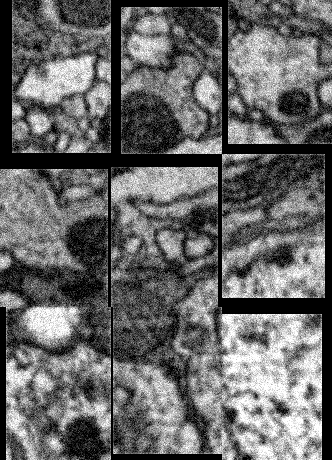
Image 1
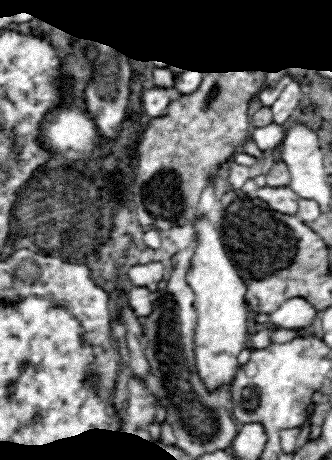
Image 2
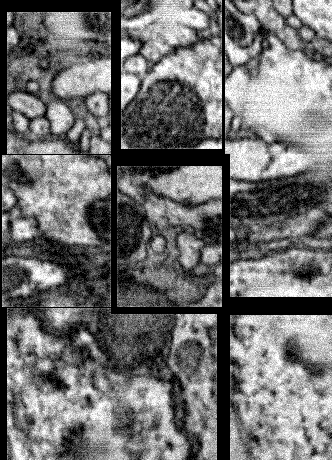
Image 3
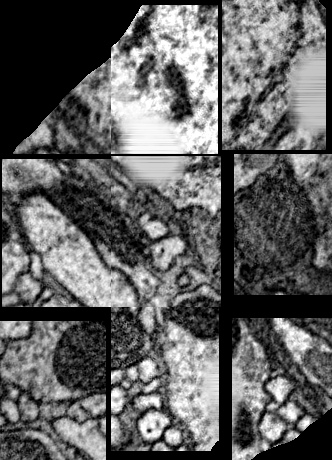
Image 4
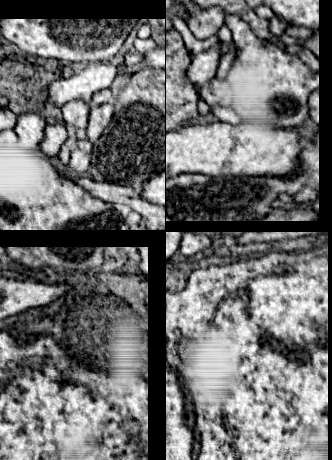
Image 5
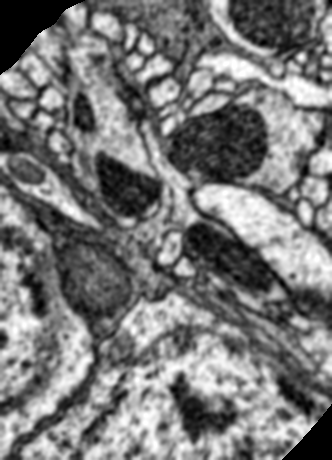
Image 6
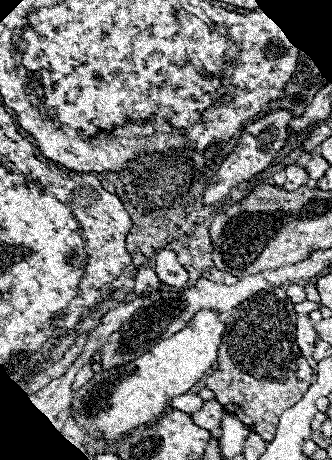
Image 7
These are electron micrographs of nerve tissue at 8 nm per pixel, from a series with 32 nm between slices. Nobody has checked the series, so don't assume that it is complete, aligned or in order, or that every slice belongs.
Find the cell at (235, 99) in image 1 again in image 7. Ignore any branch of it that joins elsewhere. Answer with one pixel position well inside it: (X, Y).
(208, 415)

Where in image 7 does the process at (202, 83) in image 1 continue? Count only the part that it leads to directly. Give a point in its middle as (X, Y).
(234, 432)

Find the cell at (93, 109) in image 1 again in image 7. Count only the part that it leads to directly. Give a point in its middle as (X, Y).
(306, 335)

